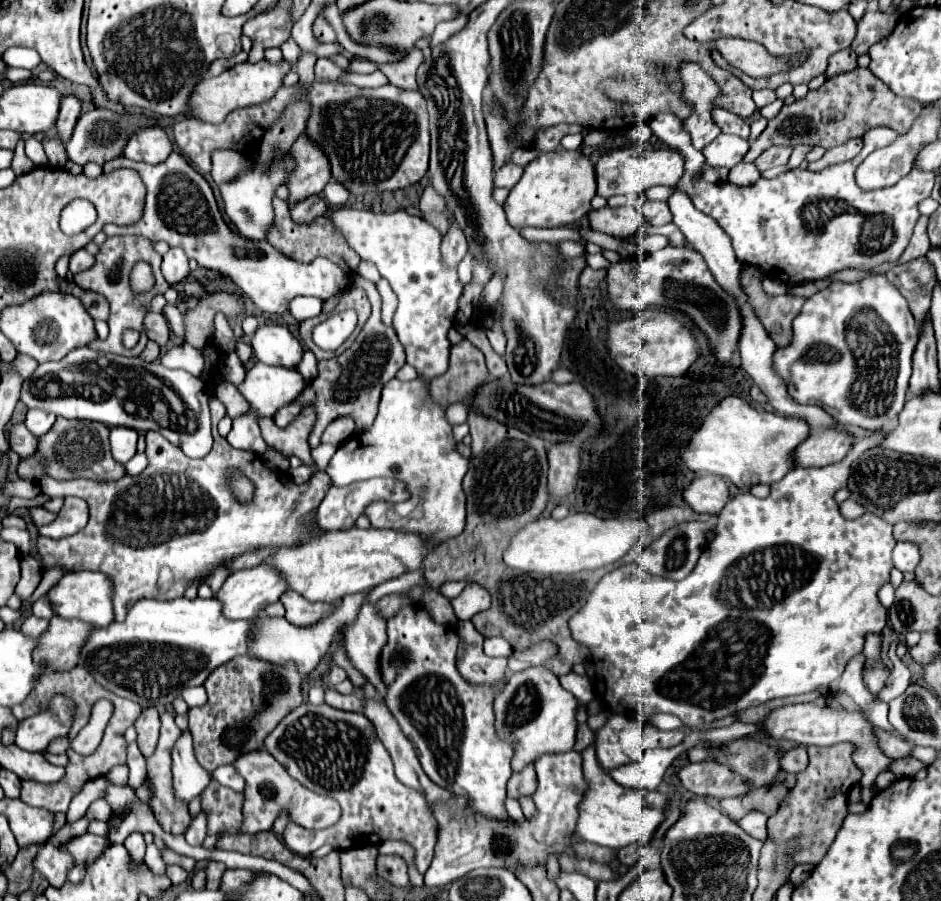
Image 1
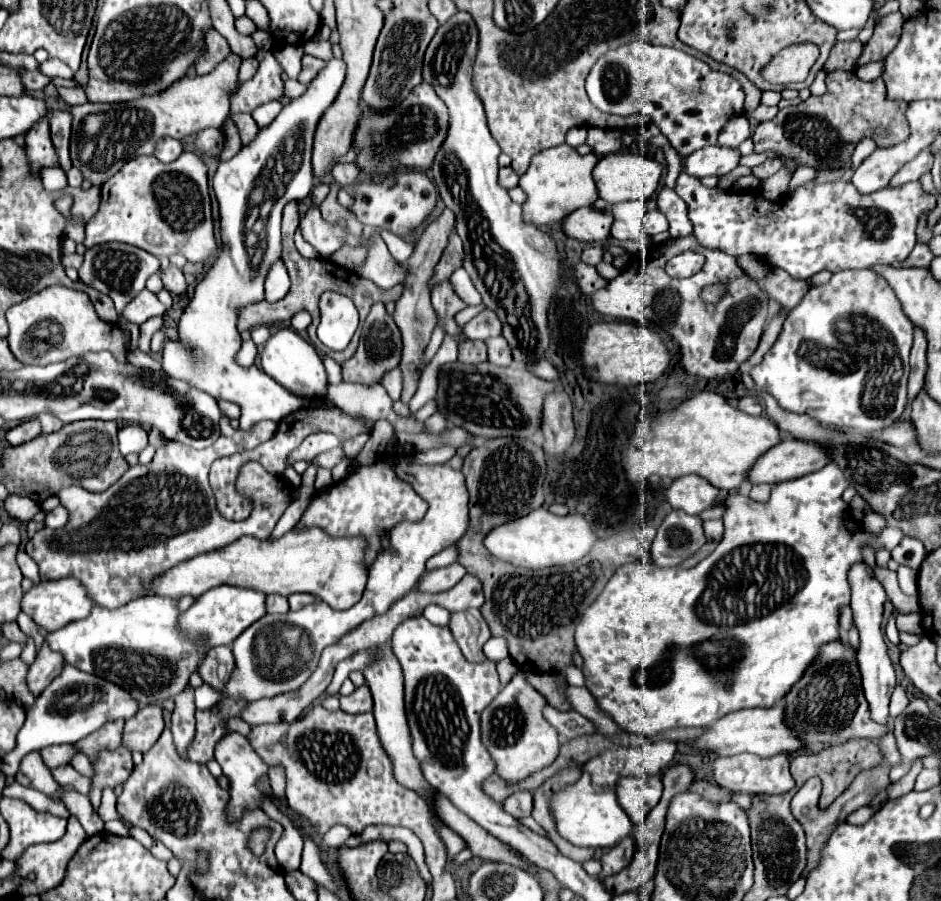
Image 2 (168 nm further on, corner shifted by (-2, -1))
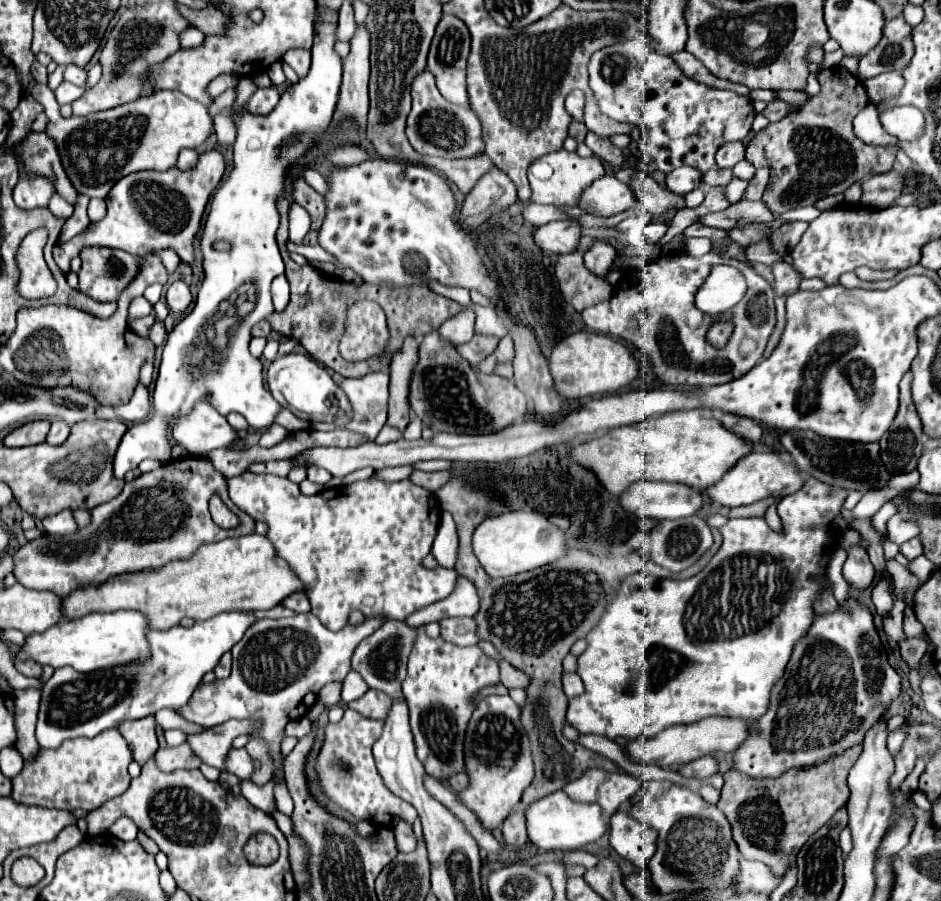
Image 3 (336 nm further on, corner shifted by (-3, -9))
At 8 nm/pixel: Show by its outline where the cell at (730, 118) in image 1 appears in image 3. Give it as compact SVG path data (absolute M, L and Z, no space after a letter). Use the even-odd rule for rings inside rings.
M730 141L730 143L724 143L718 153L716 153L716 163L720 169L724 167L734 167L738 161L744 159L744 143L742 141Z

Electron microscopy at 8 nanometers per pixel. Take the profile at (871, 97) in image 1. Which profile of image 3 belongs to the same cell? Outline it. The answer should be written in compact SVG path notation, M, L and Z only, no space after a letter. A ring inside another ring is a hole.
M830 67L820 69L818 81L822 85L818 95L802 105L798 113L758 131L746 147L746 159L754 167L770 169L770 183L762 201L776 217L788 209L812 205L822 197L844 193L864 175L890 171L900 149L898 145L866 145L854 135L852 119L870 103L858 77L844 67Z

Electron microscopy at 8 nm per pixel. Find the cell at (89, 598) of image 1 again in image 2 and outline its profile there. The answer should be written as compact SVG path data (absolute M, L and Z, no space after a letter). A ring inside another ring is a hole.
M73 577L37 583L29 591L25 591L23 599L21 599L21 611L27 613L45 631L55 631L55 629L61 629L63 625L67 625L69 621L83 619L83 617L87 617L87 613L91 613L91 609L93 609L91 599L87 597L83 585L79 585L79 581L75 581Z

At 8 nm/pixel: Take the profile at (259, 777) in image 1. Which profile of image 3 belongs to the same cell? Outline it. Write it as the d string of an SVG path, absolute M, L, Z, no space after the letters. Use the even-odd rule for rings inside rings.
M232 719L210 727L200 735L188 735L188 743L206 765L216 767L218 771L226 771L226 757L232 749L232 741L240 735L240 729L246 729L246 721Z

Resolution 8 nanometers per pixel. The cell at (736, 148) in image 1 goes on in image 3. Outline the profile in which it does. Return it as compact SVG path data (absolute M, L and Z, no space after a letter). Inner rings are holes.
M680 167L666 175L666 187L668 191L676 195L686 195L702 185L702 173L692 167Z

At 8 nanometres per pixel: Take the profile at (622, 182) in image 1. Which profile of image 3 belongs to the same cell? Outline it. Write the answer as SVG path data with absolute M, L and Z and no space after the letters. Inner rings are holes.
M604 175L584 191L578 207L598 217L610 217L632 209L636 203L636 191L630 185L618 181L614 175Z

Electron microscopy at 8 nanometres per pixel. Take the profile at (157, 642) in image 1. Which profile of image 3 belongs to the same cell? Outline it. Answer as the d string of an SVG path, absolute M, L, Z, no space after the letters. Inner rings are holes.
M114 611L114 613L88 613L86 617L72 619L72 621L60 621L60 625L54 625L52 629L44 633L30 635L26 643L18 651L18 659L34 659L40 665L52 665L58 667L74 667L80 673L92 673L96 669L108 669L116 665L132 665L132 661L148 661L148 639L146 635L152 631L150 621L140 611Z

